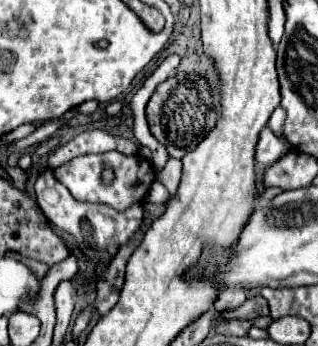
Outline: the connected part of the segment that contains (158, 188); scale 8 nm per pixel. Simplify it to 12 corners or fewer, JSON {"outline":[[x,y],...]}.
{"outline":[[160,181],[152,185],[146,201],[164,203],[168,189]]}

